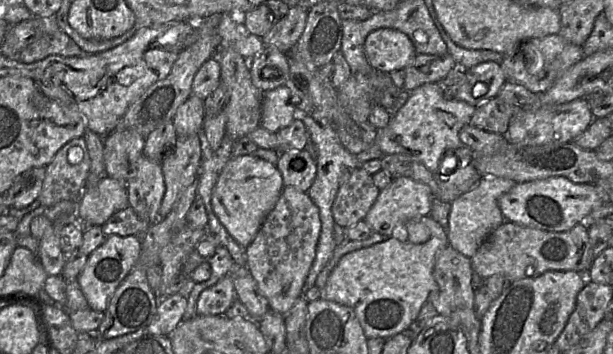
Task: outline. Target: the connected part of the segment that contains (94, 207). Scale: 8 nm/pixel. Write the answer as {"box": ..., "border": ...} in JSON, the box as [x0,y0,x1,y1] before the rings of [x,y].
{"box":[78,176,128,226],"border":[[[106,176],[92,187],[85,185],[78,205],[78,217],[102,226],[113,214],[128,206],[126,184]]]}

